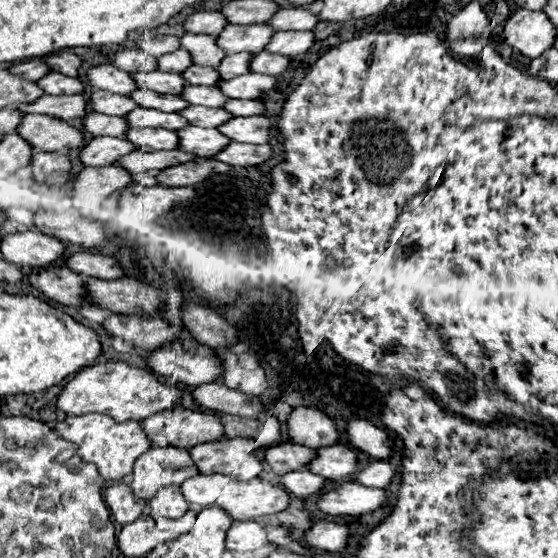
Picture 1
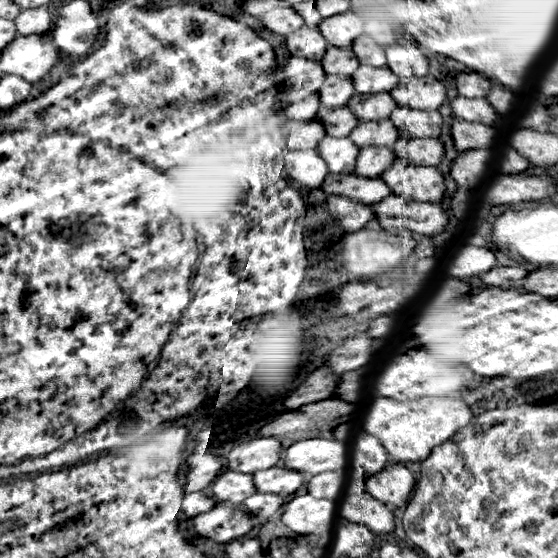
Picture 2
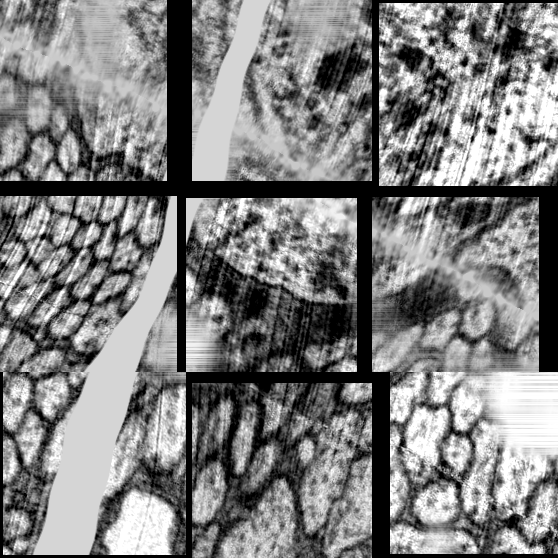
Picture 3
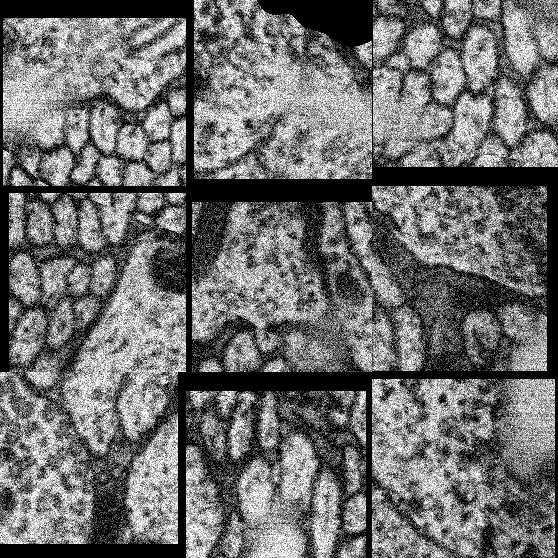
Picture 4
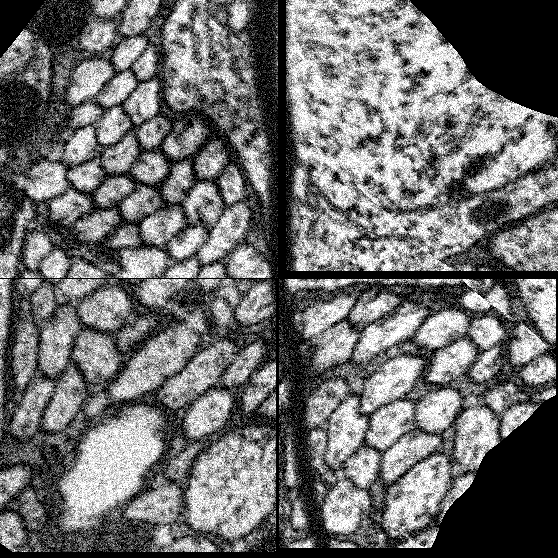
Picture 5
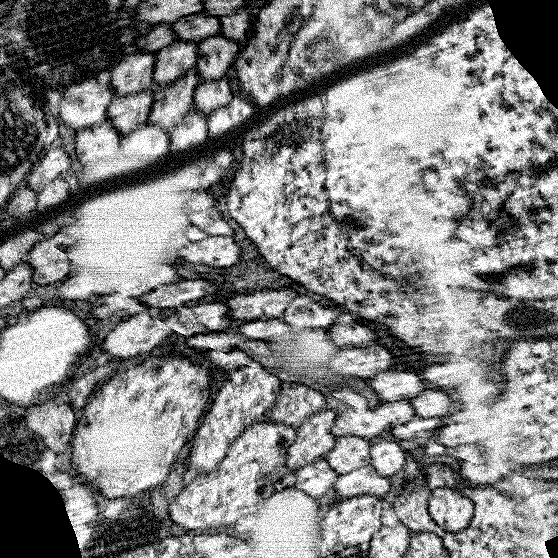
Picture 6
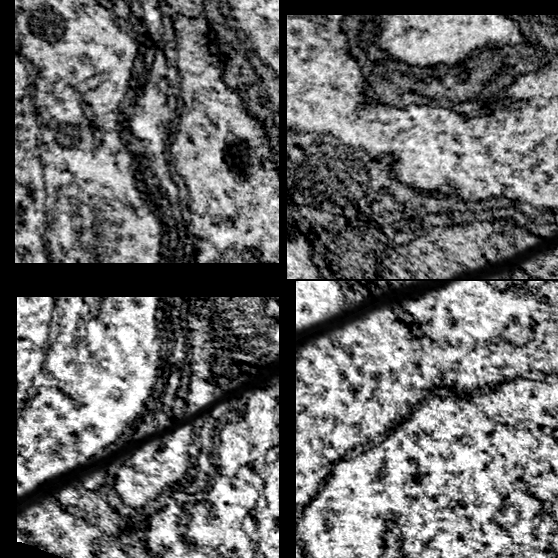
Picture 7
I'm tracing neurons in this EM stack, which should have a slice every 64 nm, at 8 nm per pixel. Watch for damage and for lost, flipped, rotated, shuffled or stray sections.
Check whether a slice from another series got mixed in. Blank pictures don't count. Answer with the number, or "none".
7

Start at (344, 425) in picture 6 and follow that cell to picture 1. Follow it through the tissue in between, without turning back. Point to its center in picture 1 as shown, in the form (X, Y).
(231, 456)

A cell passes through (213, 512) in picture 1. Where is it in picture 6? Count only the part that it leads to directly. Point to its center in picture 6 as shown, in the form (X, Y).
(349, 528)

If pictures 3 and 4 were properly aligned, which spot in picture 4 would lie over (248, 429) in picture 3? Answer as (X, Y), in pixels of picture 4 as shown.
(241, 432)

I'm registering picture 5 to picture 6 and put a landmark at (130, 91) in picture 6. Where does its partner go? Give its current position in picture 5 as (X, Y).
(83, 155)

